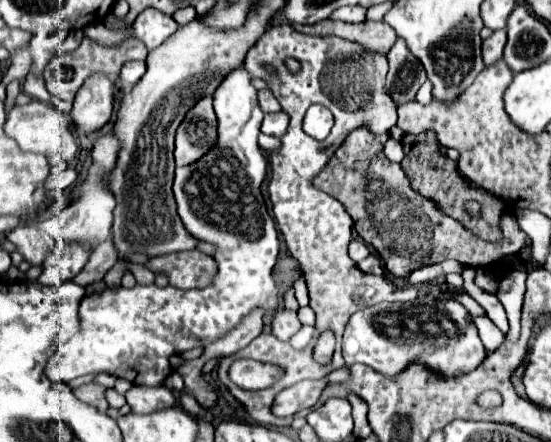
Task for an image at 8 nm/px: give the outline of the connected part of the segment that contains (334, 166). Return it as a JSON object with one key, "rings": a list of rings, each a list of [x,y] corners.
{"rings":[[[366,128],[352,130],[342,146],[334,152],[326,168],[314,176],[314,186],[344,204],[346,212],[354,220],[356,232],[378,250],[386,270],[392,276],[406,278],[410,272],[426,264],[438,264],[446,258],[456,258],[466,266],[478,268],[488,266],[502,256],[520,252],[520,248],[526,244],[526,234],[520,230],[513,215],[504,214],[501,218],[500,228],[504,232],[502,242],[492,244],[480,240],[454,218],[446,216],[442,208],[434,206],[434,200],[418,196],[418,192],[410,188],[400,164],[390,162],[384,156],[386,140],[388,134],[374,136]]]}

